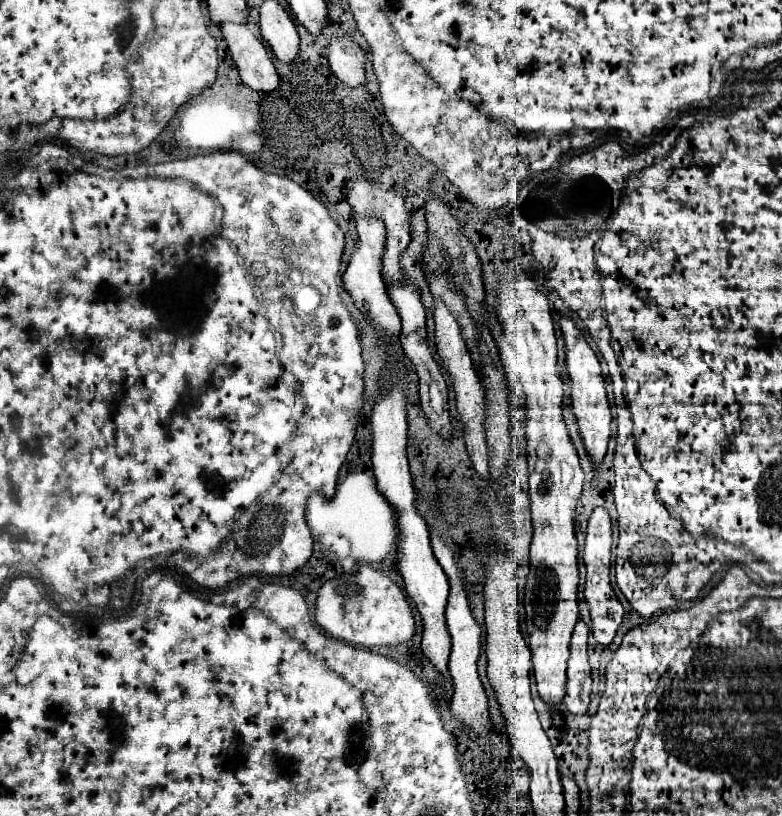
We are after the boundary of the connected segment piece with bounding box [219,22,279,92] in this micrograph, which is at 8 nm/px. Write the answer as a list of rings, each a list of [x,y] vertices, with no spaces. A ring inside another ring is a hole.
[[[223,22],[219,28],[227,40],[231,58],[237,64],[243,84],[257,92],[275,90],[279,86],[279,74],[263,40],[257,38],[247,24]]]

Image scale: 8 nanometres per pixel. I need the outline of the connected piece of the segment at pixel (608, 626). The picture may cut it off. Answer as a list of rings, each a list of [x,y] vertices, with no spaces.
[[[595,508],[589,526],[587,526],[587,542],[585,542],[585,566],[587,566],[587,582],[585,582],[585,598],[589,604],[591,620],[593,620],[593,638],[597,644],[607,646],[615,638],[621,620],[623,620],[623,606],[617,600],[611,580],[609,580],[609,566],[611,566],[611,542],[613,542],[613,530],[611,530],[611,516],[605,508]]]

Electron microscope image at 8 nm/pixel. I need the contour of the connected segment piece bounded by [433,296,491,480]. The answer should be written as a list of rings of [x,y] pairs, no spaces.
[[[433,296],[433,306],[435,306],[435,340],[437,340],[437,352],[445,360],[445,368],[453,378],[453,388],[455,388],[455,400],[457,400],[457,412],[463,420],[465,426],[465,444],[473,462],[473,468],[477,474],[485,480],[491,478],[489,474],[489,448],[485,440],[485,416],[487,416],[487,402],[483,394],[483,384],[479,382],[477,370],[473,366],[473,360],[469,356],[469,350],[465,346],[465,340],[461,338],[461,328],[457,320],[453,318],[451,310],[439,302],[437,296]]]

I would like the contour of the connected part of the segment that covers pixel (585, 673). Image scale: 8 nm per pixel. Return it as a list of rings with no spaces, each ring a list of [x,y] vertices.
[[[579,618],[573,632],[573,644],[571,644],[571,658],[567,668],[567,694],[563,700],[563,710],[571,714],[585,714],[589,706],[589,694],[591,694],[591,664],[587,658],[587,636],[589,628]]]

